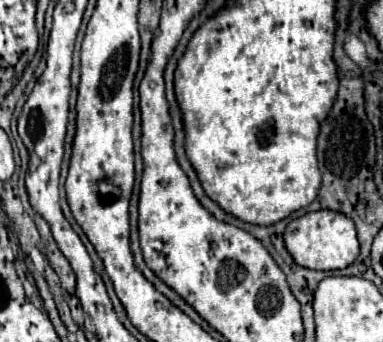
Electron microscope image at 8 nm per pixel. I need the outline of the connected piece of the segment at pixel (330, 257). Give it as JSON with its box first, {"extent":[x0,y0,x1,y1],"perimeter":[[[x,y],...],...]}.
{"extent":[284,210,360,270],"perimeter":[[[318,210],[318,212],[308,212],[300,218],[294,218],[286,230],[284,230],[284,242],[292,258],[312,270],[338,270],[350,266],[358,254],[360,254],[360,244],[356,236],[356,226],[348,216],[342,212],[332,212],[332,210]]]}

